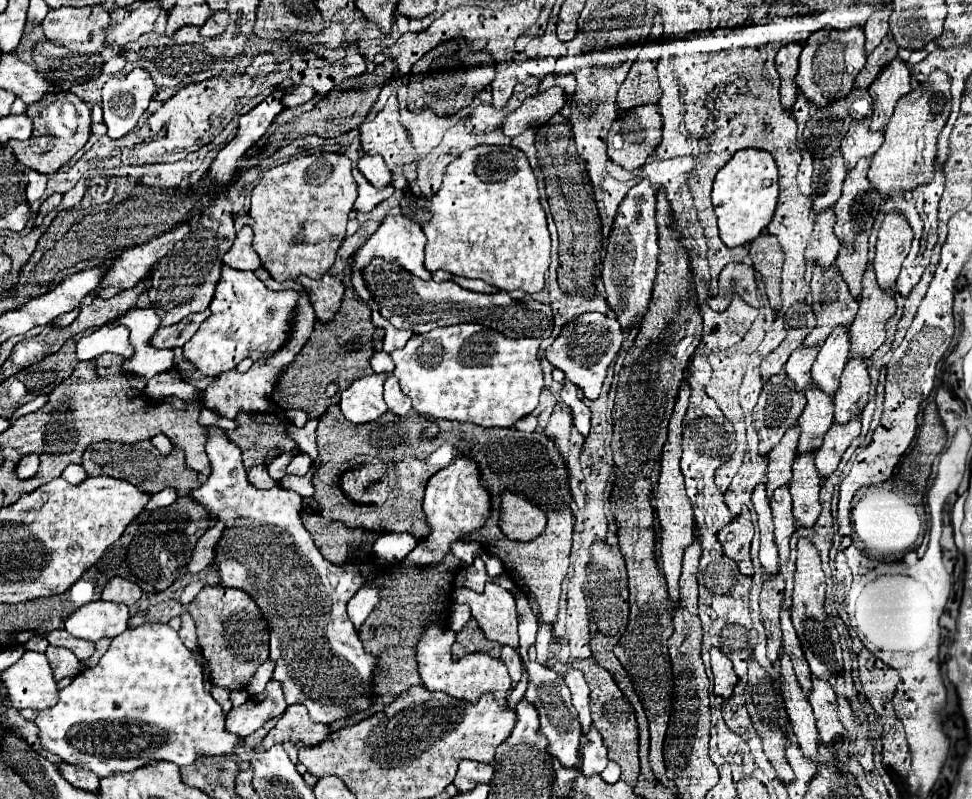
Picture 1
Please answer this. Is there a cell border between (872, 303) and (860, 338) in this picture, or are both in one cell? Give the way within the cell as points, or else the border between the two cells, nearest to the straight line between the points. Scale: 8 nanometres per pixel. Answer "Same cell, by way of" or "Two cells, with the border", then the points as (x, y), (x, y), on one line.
Same cell, by way of (870, 321)

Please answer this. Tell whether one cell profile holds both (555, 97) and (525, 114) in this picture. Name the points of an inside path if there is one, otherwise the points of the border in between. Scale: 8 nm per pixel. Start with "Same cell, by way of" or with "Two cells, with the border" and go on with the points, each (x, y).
Same cell, by way of (540, 112)

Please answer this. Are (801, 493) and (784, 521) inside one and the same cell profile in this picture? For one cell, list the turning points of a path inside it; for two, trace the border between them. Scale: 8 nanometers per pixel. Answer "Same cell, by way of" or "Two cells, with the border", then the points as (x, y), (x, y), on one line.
Two cells, with the border (788, 486), (792, 498), (792, 513), (795, 517), (797, 525)

